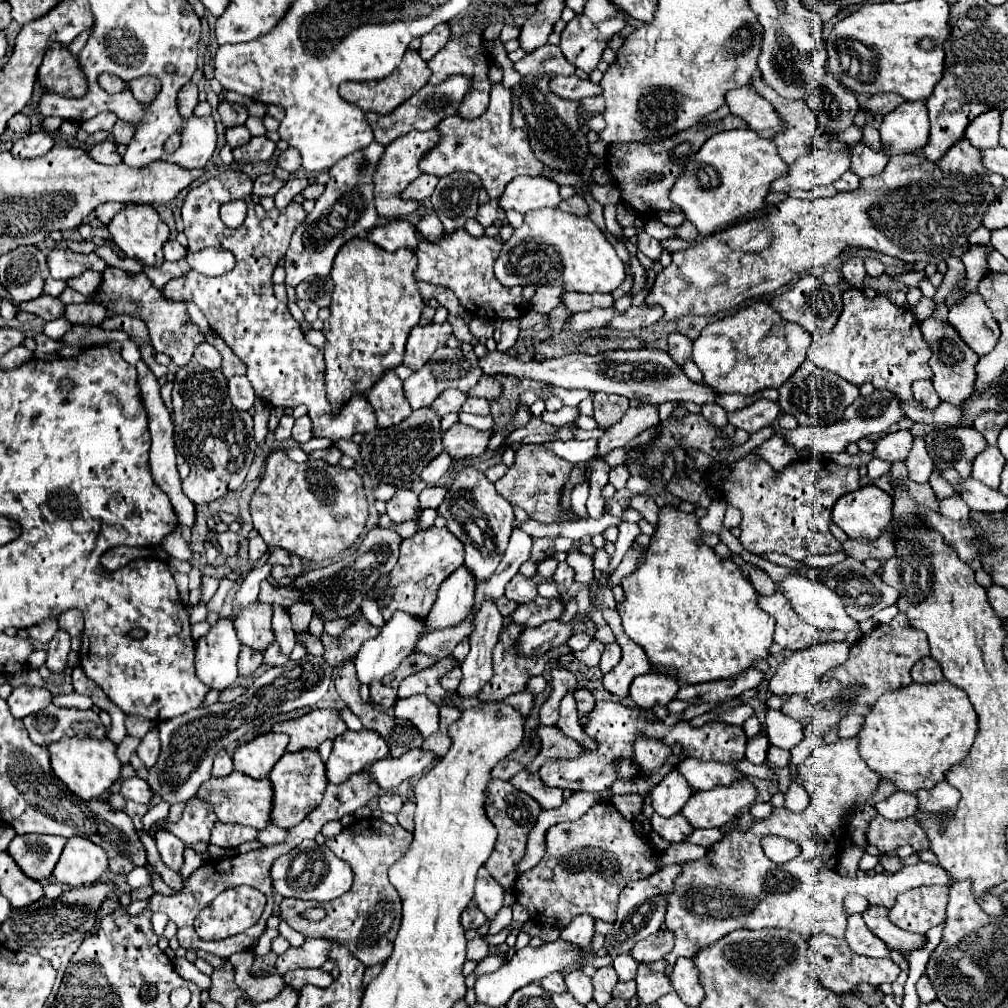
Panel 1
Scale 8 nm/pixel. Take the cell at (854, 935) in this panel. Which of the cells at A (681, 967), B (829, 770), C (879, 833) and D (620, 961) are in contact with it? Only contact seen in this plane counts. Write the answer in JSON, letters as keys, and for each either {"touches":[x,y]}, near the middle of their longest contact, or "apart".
{"A":"apart","B":{"touches":[846,926]},"C":"apart","D":"apart"}

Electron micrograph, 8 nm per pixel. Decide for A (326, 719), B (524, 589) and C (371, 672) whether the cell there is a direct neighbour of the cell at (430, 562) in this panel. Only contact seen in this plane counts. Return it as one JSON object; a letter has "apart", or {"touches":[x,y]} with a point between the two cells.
{"A":"apart","B":"apart","C":{"touches":[405,613]}}

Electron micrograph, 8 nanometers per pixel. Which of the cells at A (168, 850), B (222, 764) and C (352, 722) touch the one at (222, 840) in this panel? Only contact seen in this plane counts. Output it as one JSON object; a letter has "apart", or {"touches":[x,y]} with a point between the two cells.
{"A":"apart","B":"apart","C":"apart"}

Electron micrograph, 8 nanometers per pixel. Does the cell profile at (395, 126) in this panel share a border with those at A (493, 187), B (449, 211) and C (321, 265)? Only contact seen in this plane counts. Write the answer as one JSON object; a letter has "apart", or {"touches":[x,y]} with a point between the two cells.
{"A":{"touches":[445,118]},"B":"apart","C":{"touches":[379,142]}}

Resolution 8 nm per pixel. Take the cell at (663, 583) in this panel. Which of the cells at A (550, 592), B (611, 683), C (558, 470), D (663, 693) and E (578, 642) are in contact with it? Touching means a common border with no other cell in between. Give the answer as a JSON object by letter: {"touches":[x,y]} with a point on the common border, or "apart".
{"A":"apart","B":{"touches":[632,638]},"C":"apart","D":{"touches":[676,679]},"E":"apart"}

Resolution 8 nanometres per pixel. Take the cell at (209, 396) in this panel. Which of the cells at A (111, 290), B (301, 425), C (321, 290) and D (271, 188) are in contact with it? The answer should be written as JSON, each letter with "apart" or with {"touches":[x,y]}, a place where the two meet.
{"A":{"touches":[186,364]},"B":"apart","C":"apart","D":"apart"}

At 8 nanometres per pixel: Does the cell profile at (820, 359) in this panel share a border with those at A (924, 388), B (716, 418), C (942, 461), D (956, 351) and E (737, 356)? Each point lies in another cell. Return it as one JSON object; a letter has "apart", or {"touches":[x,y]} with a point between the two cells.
{"A":{"touches":[917,400]},"B":"apart","C":{"touches":[950,425]},"D":{"touches":[929,349]},"E":{"touches":[809,346]}}

